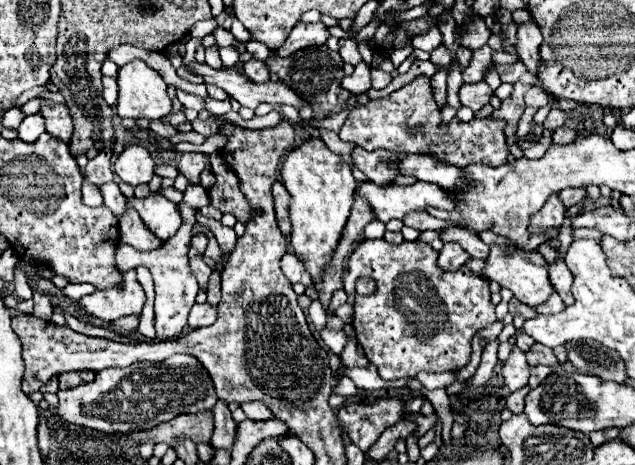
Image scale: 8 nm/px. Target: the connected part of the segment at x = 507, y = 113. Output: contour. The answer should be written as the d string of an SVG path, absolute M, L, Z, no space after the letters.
M520 82L514 84L514 92L510 94L510 98L502 100L502 106L498 110L492 112L490 118L500 118L506 122L506 136L508 138L514 138L516 136L516 130L518 130L518 120L524 112L524 94L530 90L530 86L524 86Z

